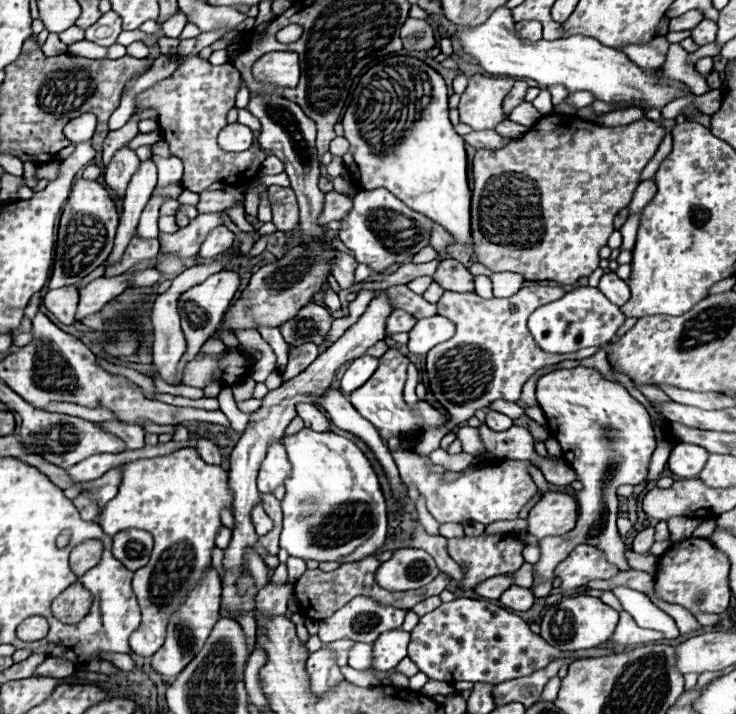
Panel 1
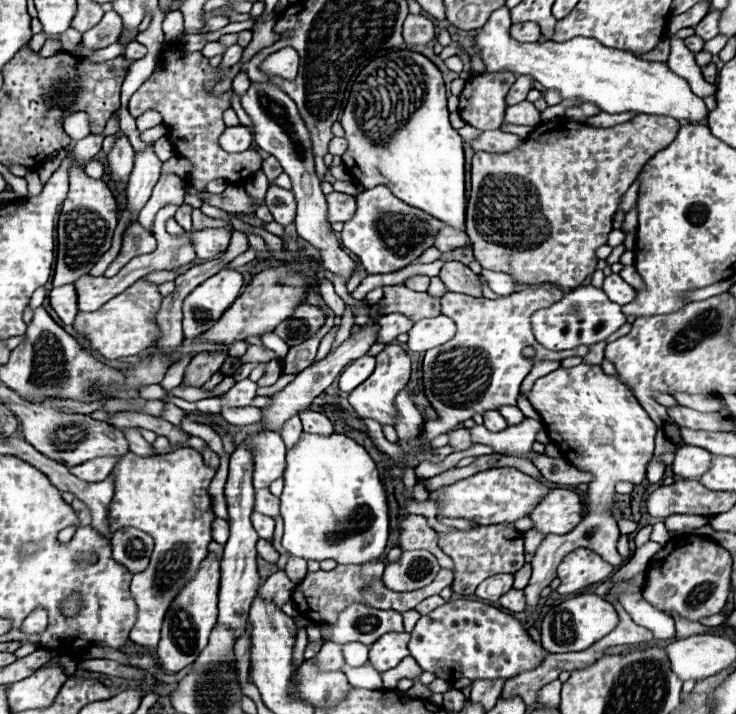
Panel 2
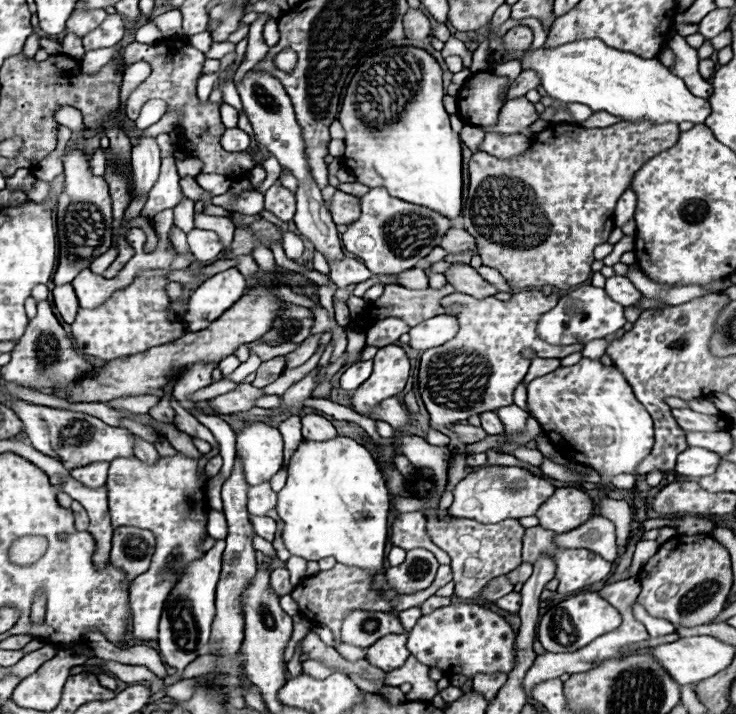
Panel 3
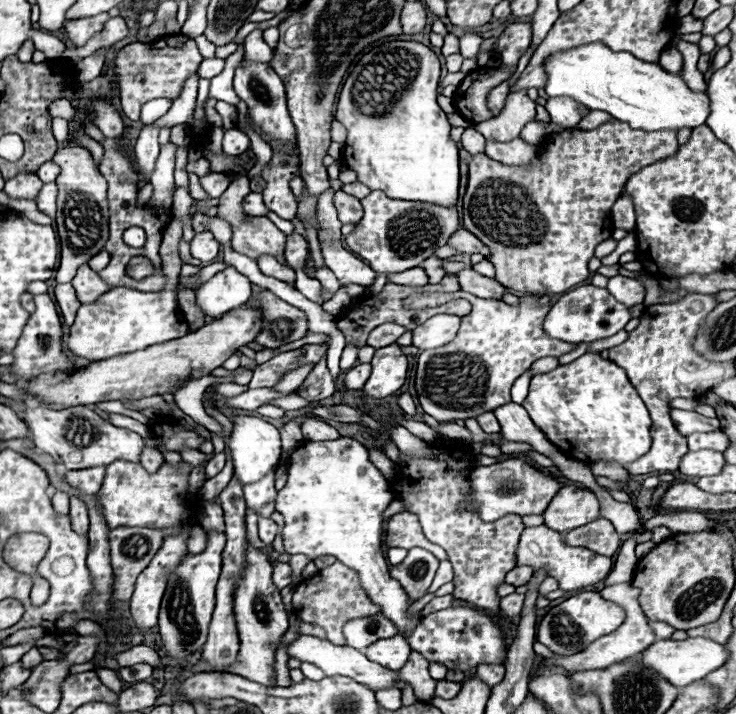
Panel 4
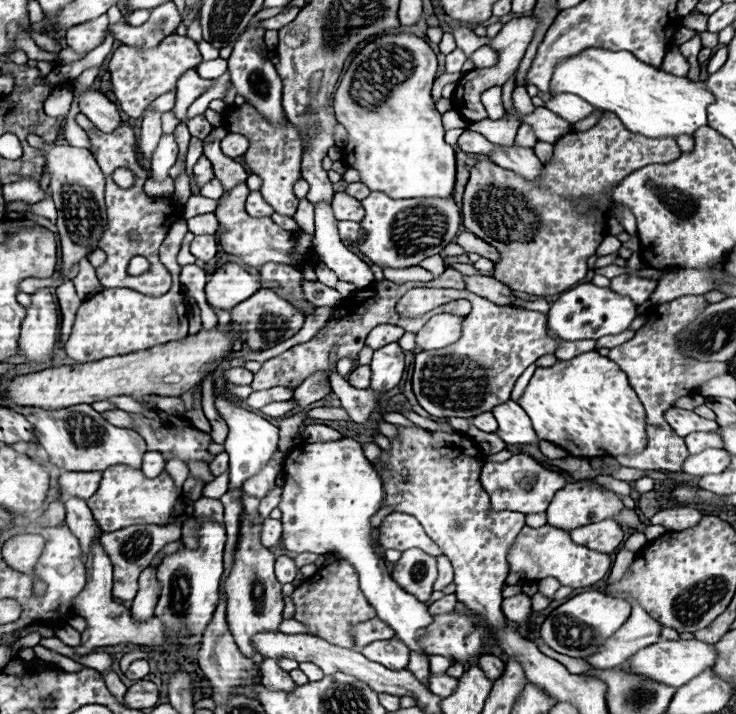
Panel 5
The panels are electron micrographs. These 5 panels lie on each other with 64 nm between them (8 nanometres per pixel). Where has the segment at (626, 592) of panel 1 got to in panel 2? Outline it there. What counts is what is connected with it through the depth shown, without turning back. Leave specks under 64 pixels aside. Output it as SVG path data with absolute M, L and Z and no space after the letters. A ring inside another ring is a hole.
M640 592L623 594L620 597L620 602L628 614L632 616L632 620L636 624L652 630L652 634L658 640L666 640L666 638L676 636L674 618L650 606Z

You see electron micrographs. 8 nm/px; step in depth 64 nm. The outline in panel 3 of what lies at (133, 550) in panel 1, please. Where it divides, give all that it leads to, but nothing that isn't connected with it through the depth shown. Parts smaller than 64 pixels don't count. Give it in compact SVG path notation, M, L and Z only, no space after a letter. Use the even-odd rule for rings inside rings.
M124 526L116 528L112 536L112 552L110 562L116 568L122 568L126 576L132 580L138 574L146 572L150 566L150 558L156 548L156 538L148 530Z

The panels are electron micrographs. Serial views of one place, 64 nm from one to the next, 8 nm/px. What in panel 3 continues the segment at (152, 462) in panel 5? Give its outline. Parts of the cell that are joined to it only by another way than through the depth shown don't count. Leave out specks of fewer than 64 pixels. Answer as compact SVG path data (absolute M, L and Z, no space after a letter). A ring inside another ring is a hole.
M136 438L136 440L134 440L134 454L136 454L140 460L144 460L144 462L154 462L156 458L160 458L158 452L154 450L154 446L152 446L150 442L142 440L142 438Z

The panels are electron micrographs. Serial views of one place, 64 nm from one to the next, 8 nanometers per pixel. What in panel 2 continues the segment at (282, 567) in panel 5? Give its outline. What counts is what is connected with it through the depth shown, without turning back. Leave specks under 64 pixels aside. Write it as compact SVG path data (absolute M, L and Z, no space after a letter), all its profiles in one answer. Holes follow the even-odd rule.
M276 572L272 574L258 590L262 600L270 600L274 602L278 608L282 608L290 598L292 598L292 590L296 588L294 582L288 580L288 576L284 572Z

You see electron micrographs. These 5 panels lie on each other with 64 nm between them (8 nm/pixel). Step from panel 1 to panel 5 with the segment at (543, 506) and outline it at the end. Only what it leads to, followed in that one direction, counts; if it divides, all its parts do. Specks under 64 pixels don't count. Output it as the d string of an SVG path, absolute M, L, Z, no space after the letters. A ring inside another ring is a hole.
M578 480L556 492L546 516L550 526L570 532L574 528L610 518L622 506L620 496L608 488L598 488L586 480Z

